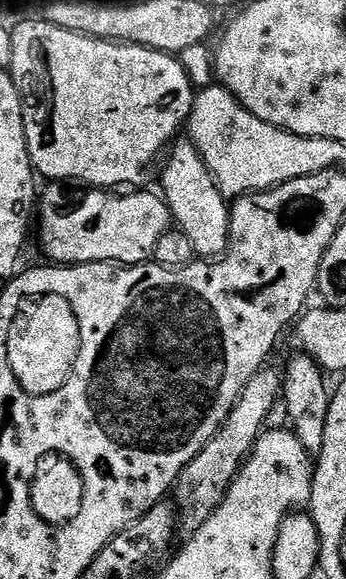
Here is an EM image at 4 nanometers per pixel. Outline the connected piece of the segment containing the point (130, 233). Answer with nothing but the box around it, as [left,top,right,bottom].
[39,186,173,266]

